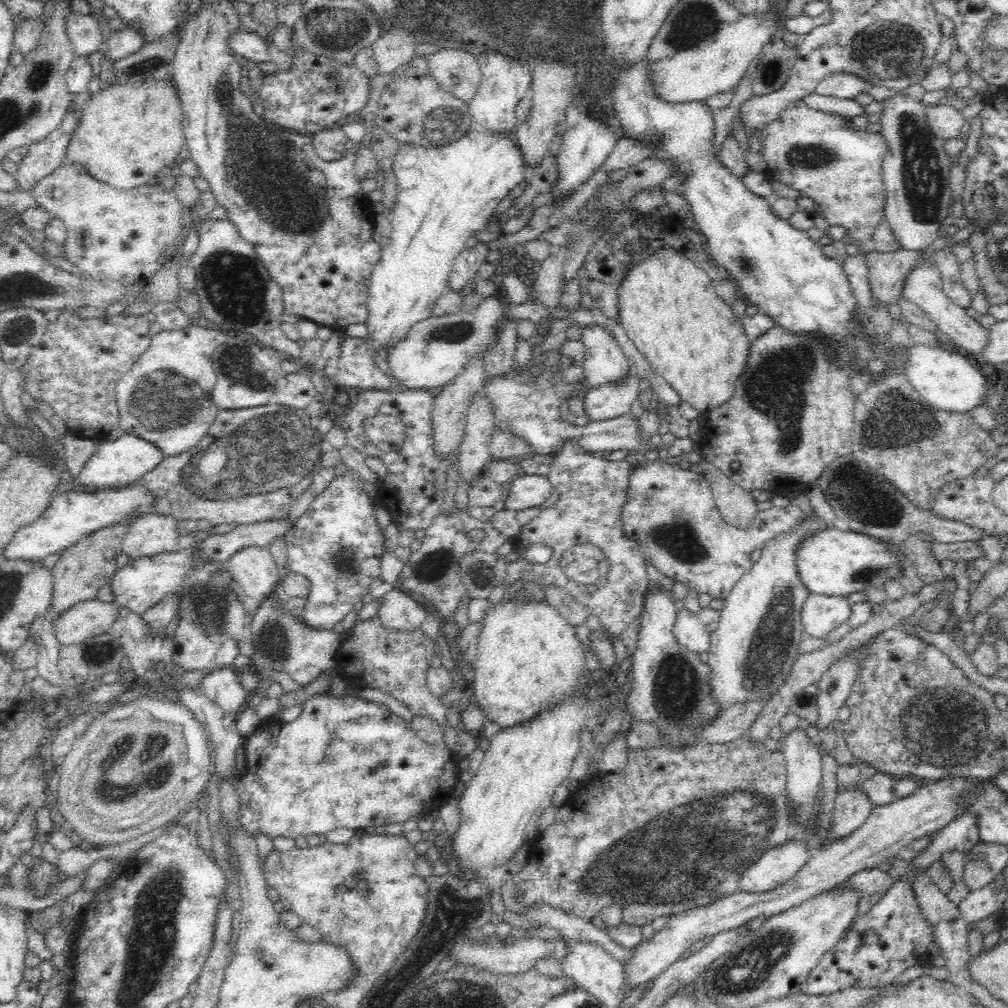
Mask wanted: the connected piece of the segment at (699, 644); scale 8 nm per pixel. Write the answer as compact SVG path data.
M687 609L677 610L673 634L685 652L698 654L710 646L708 630L701 624L697 613L689 612Z

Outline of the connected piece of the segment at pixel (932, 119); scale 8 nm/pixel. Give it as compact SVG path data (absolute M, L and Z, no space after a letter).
M925 105L925 114L930 126L929 130L943 140L959 138L966 122L965 113L949 105Z

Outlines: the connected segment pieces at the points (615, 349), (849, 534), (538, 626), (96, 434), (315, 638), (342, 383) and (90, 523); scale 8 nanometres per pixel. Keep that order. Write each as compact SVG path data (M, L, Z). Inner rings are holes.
M601 326L584 327L580 339L584 347L583 377L587 388L620 384L631 374L628 359L618 343Z
M842 526L818 529L806 535L797 544L795 554L796 575L811 594L847 598L851 593L864 591L868 586L883 589L885 582L890 579L900 580L902 576L902 567L898 561L902 555L892 555L881 542Z
M523 590L506 595L496 604L489 604L480 624L482 632L478 636L478 656L471 675L475 678L473 685L477 706L487 720L500 724L501 728L511 727L532 718L540 710L554 708L574 692L588 695L585 691L586 678L582 677L588 671L587 660L580 640L575 636L575 628L545 600L536 600Z
M68 308L60 311L57 319L55 319L53 323L48 324L40 344L32 348L27 364L22 368L22 371L25 371L25 381L27 382L25 388L27 388L27 392L32 398L41 398L44 402L50 404L55 414L63 419L66 425L69 426L71 434L81 437L104 439L104 436L111 430L119 428L119 408L116 408L117 396L115 395L115 384L133 368L133 365L139 360L138 358L150 348L153 335L150 334L150 323L146 320L145 315L122 317L122 315L119 314L106 317L102 314L99 318L82 319L76 315L72 315L73 311L74 308L72 308L72 310Z
M284 574L278 578L278 586L274 588L274 592L270 592L252 613L248 640L252 645L252 654L249 662L256 668L257 675L265 677L270 672L288 672L300 686L306 686L320 673L335 665L334 656L338 648L342 647L342 640L352 632L352 629L338 634L332 629L315 628L305 624L300 617L287 612L281 600L277 598L277 594L282 591L282 582L286 576L287 574Z
M347 336L340 345L340 360L333 384L341 389L350 387L393 390L393 379L374 365L366 338Z
M139 483L137 485L133 486L125 486L124 488L112 488L112 489L106 489L106 490L78 490L78 488L81 488L80 486L76 487L76 490L70 490L67 492L63 492L60 495L54 495L53 499L51 500L50 504L48 505L48 508L42 513L42 516L39 516L34 522L31 522L30 524L25 524L24 526L21 526L10 539L10 542L3 548L3 554L4 559L9 560L28 560L28 561L44 561L44 559L50 555L58 554L61 552L61 550L64 550L65 548L68 548L71 544L77 543L78 540L81 538L84 538L85 536L88 536L91 532L94 532L98 530L100 527L106 527L108 525L113 525L114 523L117 523L118 521L123 521L124 519L131 519L132 517L136 518L136 516L141 516L142 514L145 514L147 511L147 508L153 503L153 496L147 493L147 490L145 490L144 487L142 487Z

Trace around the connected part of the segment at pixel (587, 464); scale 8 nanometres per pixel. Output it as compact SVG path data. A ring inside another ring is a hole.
M564 441L554 454L544 458L549 464L547 479L552 483L553 489L558 490L558 499L550 507L543 508L537 517L534 517L516 536L517 548L521 542L531 542L532 545L546 545L552 550L552 558L544 564L532 564L526 558L511 559L508 561L506 584L512 585L519 578L536 580L542 588L544 586L558 586L564 588L574 599L576 605L588 608L588 611L600 620L600 624L609 637L616 637L622 640L622 633L626 631L634 621L637 620L643 609L643 600L649 590L647 578L646 560L640 552L640 545L636 540L628 538L623 529L621 512L628 496L628 475L632 468L624 459L610 461L604 459L604 454L595 454L592 451L582 449L576 441ZM590 543L600 547L609 560L609 572L594 585L576 585L560 571L560 561L563 552L575 544Z

